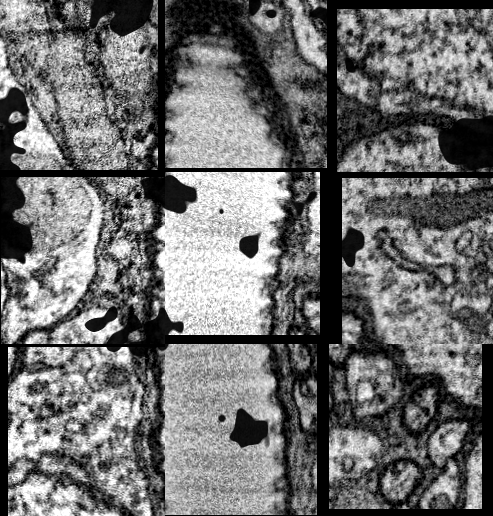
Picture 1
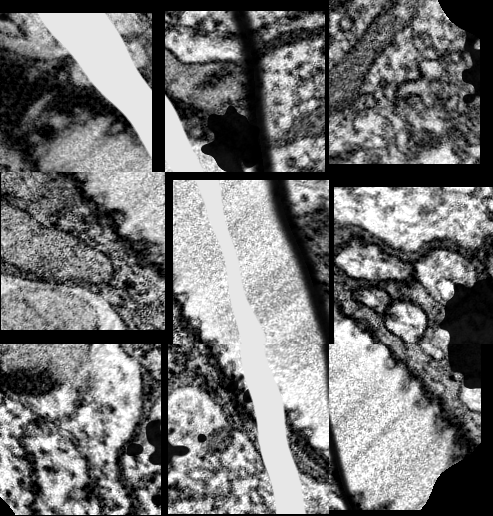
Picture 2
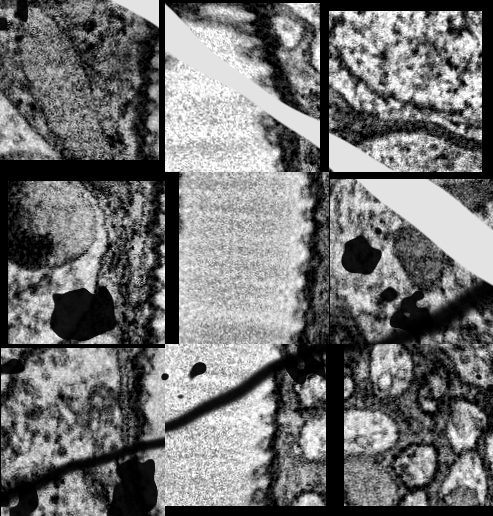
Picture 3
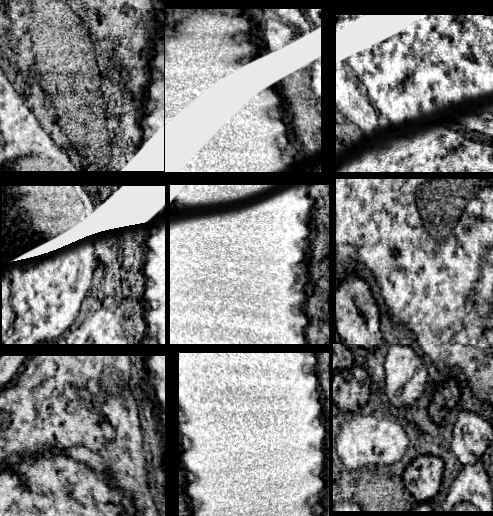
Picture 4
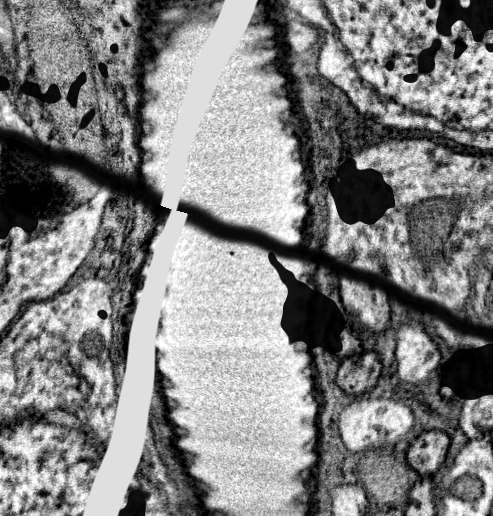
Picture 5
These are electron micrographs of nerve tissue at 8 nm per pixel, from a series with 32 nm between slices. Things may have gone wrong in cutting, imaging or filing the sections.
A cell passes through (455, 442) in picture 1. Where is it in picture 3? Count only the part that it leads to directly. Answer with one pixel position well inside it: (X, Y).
(468, 420)

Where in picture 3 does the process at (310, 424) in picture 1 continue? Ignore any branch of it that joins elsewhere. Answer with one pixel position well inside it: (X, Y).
(315, 384)

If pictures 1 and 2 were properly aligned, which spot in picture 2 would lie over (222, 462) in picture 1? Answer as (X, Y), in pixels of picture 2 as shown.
(346, 409)

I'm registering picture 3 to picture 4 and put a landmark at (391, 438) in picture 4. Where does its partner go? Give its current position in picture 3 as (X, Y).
(377, 425)

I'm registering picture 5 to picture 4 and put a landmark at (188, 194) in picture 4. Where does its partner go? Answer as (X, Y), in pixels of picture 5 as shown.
(157, 167)

